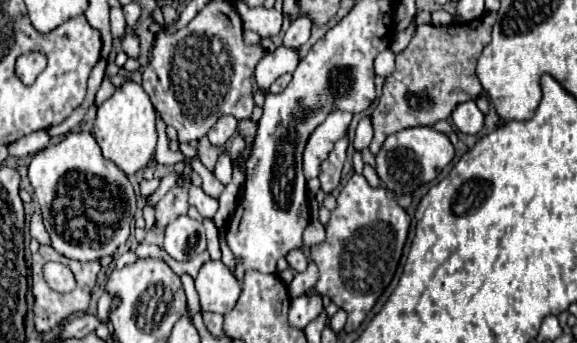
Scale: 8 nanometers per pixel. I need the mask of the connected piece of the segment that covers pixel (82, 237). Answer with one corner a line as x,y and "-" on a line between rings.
68,132
58,144
40,150
30,162
28,178
56,252
82,262
98,260
112,256
128,240
136,212
132,184
122,170
104,160
90,132

